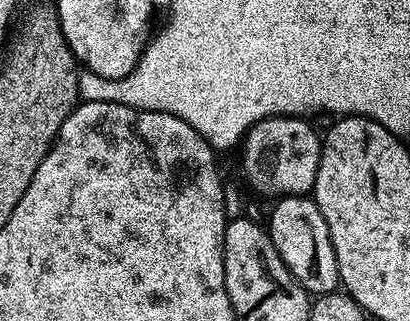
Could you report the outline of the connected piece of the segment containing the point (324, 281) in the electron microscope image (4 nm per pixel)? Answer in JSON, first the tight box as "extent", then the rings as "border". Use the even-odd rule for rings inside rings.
{"extent":[268,195,339,295],"border":[[[282,195],[277,198],[270,213],[268,232],[280,259],[303,289],[311,295],[335,292],[339,288],[338,264],[332,239],[328,235],[328,223],[320,215],[320,207],[310,195]]]}

